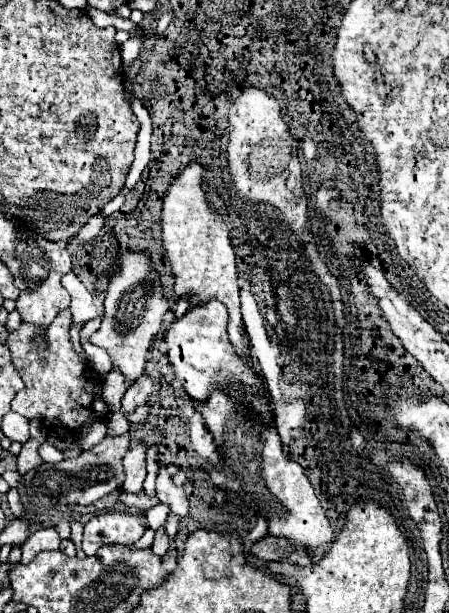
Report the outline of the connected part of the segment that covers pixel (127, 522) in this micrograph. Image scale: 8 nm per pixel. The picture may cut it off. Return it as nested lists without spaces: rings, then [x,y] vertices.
[[[99,513],[85,525],[83,551],[93,555],[103,545],[133,545],[145,529],[145,515]]]

